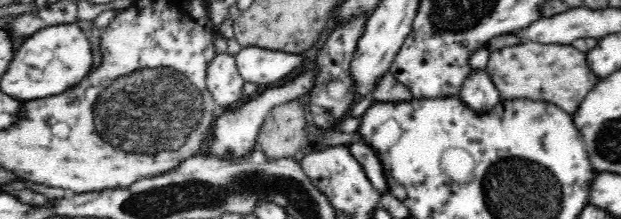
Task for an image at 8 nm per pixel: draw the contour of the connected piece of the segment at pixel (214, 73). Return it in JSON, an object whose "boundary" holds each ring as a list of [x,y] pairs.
{"boundary":[[[218,54],[210,64],[207,82],[214,102],[224,112],[237,110],[237,107],[246,102],[246,96],[243,94],[246,82],[231,54]]]}

